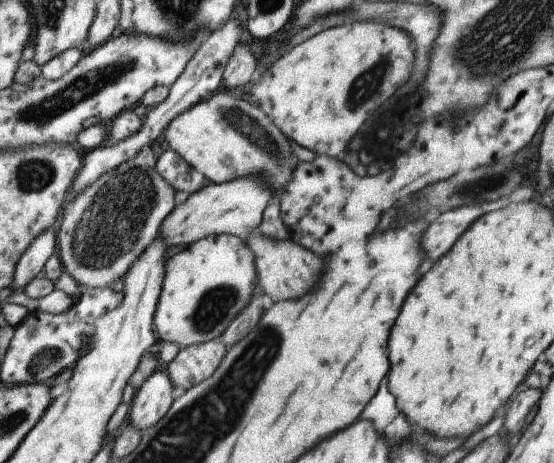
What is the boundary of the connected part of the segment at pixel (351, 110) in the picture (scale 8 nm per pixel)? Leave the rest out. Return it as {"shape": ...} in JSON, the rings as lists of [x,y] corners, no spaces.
{"shape":[[[374,22],[346,24],[342,28],[320,32],[312,40],[296,42],[286,52],[288,54],[282,54],[272,66],[268,65],[266,70],[261,72],[247,94],[253,104],[268,114],[293,142],[313,150],[318,156],[336,158],[341,158],[349,151],[352,140],[362,130],[366,120],[412,78],[416,60],[412,40],[406,32]]]}

